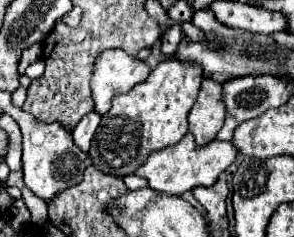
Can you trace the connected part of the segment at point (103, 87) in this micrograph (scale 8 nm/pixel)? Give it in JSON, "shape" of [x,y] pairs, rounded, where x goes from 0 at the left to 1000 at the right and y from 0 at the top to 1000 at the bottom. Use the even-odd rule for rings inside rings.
{"shape":[[[357,211],[357,228],[330,245],[330,287],[310,329],[323,464],[357,481],[398,397],[425,397],[459,354],[493,346],[507,304],[514,287],[500,262],[452,245],[418,211]]]}

